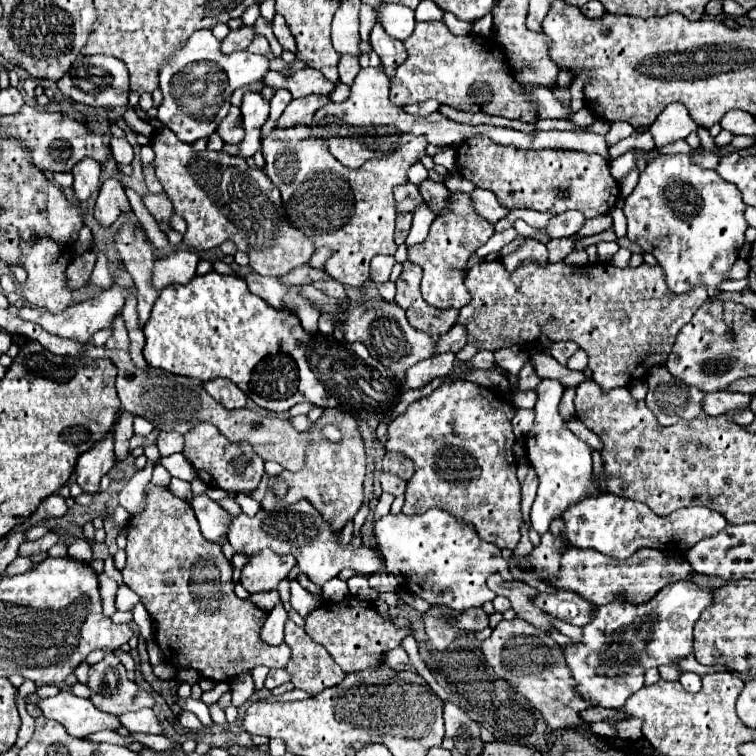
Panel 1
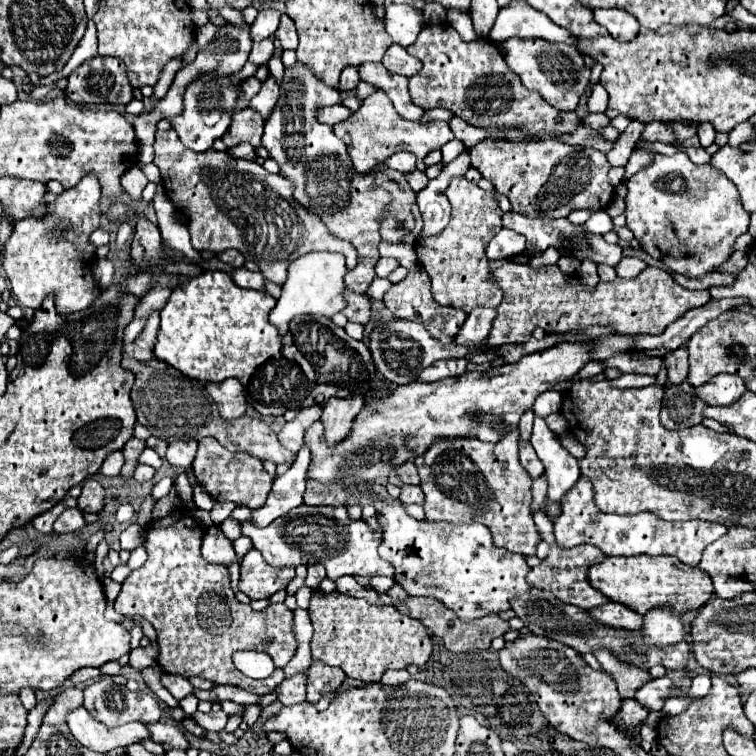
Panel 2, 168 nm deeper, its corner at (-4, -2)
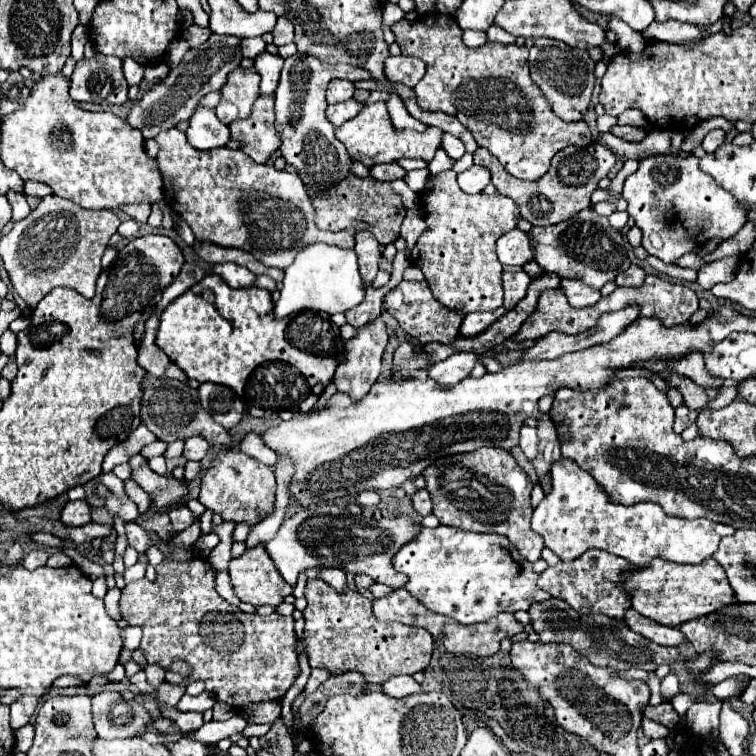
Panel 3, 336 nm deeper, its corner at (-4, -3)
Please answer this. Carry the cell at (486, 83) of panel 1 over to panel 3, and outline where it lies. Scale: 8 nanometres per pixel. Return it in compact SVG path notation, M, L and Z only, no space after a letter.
M439 11L421 15L413 23L401 19L391 31L403 55L425 61L425 77L415 87L421 109L455 115L473 133L477 145L491 151L513 177L535 181L547 173L557 151L569 145L587 147L591 143L585 121L565 123L555 117L551 103L531 81L527 47L487 43L471 49L463 45L463 31L455 17Z

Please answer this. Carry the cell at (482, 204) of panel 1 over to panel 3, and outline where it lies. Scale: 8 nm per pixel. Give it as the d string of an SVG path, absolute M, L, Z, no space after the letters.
M593 207L583 209L569 221L551 227L533 227L529 235L535 241L535 261L541 269L547 273L555 271L561 279L579 279L597 291L631 265L625 251L625 237L609 225L607 217L597 215Z

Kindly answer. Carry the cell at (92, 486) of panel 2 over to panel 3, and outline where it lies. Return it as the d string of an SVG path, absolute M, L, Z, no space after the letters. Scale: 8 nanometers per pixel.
M69 501L61 511L61 521L67 527L79 527L91 523L91 507L87 501Z

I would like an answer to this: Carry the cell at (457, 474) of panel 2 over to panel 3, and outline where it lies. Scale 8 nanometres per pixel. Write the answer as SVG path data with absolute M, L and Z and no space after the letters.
M481 447L475 453L443 457L425 469L425 481L433 499L433 515L441 525L505 535L527 561L535 563L541 557L543 539L531 529L533 507L529 503L529 493L533 483L503 449Z

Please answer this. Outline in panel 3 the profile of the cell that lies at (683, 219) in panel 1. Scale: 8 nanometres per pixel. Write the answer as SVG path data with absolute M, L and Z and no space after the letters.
M651 155L639 161L639 169L627 177L623 187L623 199L629 203L627 213L635 219L635 225L643 233L643 247L649 255L659 257L665 263L675 263L687 251L695 251L705 245L709 239L731 239L745 225L745 211L737 207L735 197L725 189L719 189L707 173L699 169L699 159L695 155L679 157L679 155Z

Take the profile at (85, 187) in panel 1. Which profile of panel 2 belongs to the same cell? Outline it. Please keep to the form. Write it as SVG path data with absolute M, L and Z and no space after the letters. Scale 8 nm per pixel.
M95 174L83 176L83 180L59 194L51 202L51 210L43 218L29 218L15 224L11 238L5 244L3 266L11 282L11 292L27 308L39 308L47 296L53 296L57 312L61 316L87 310L97 300L99 292L93 280L93 256L95 248L89 244L89 234L99 228L101 210L101 184Z

